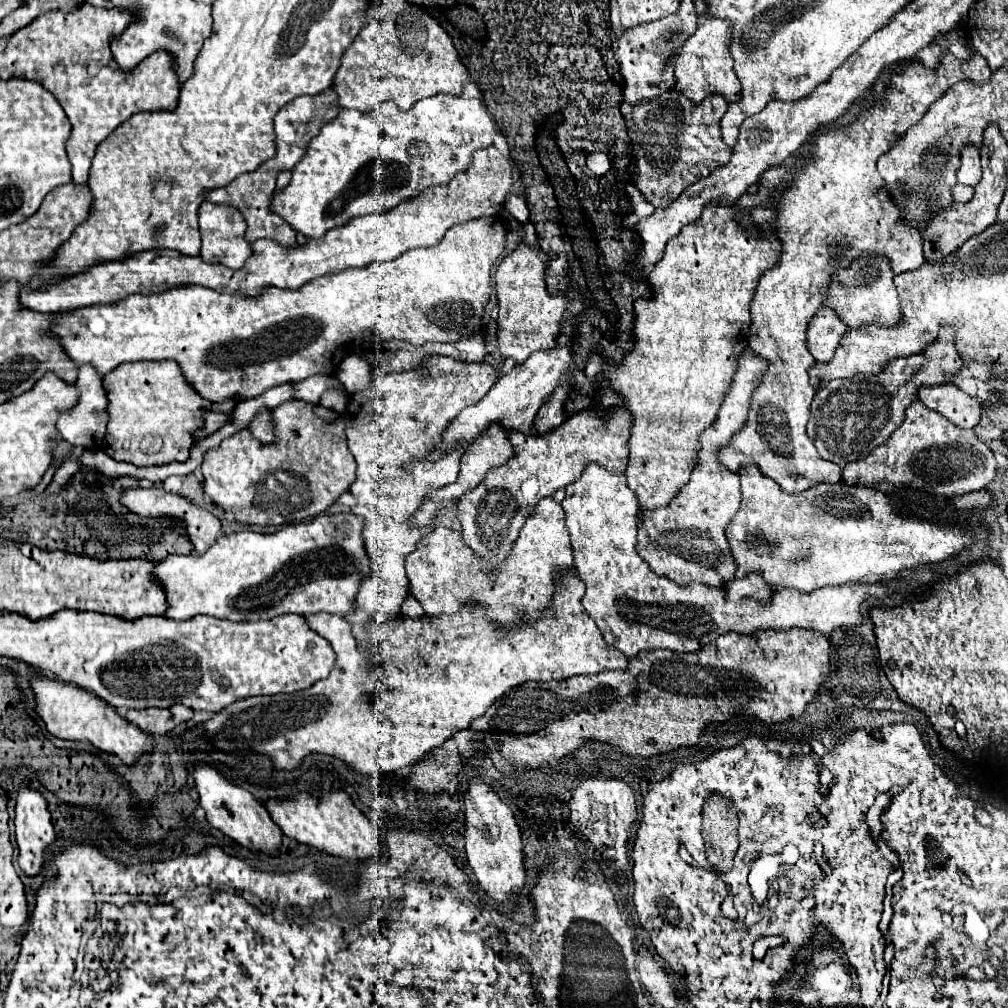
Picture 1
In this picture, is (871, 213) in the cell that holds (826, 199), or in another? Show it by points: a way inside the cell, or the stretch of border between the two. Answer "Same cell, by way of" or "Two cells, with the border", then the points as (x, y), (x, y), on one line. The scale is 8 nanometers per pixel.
Same cell, by way of (848, 209)

